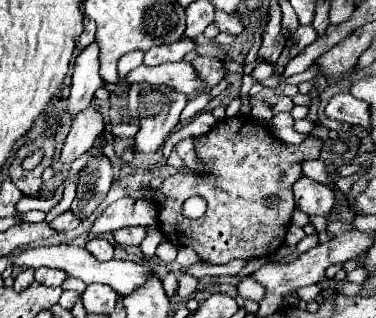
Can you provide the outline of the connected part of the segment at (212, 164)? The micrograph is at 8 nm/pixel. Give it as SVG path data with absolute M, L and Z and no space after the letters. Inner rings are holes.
M251 114L225 118L217 122L207 134L194 138L194 141L195 151L203 162L203 174L175 174L175 178L163 180L163 186L159 190L167 196L165 206L159 208L159 228L163 230L163 234L179 246L195 248L199 258L207 264L227 264L233 258L261 258L277 252L285 240L291 216L295 212L295 202L291 202L291 186L303 176L303 162L319 158L323 142L315 136L305 136L299 146L285 144L273 136L267 122L261 122ZM271 194L279 196L279 206L261 206L261 200ZM189 196L203 196L207 200L207 212L197 220L189 220L183 216L183 202Z

